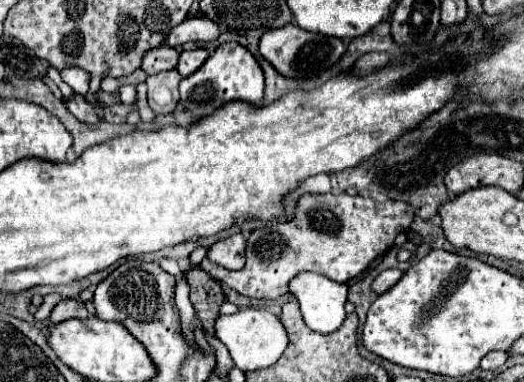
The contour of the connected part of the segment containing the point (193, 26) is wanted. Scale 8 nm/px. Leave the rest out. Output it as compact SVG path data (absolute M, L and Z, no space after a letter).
M191 17L171 29L171 35L167 37L167 45L177 47L187 41L197 41L197 43L199 41L215 41L219 35L221 35L221 29L211 19Z

